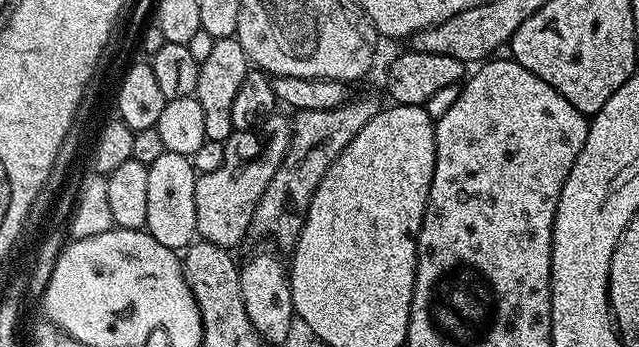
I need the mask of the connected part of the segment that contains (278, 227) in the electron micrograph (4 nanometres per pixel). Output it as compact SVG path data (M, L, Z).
M354 96L333 110L298 112L291 121L293 138L289 144L287 155L283 159L283 163L279 163L279 171L275 171L275 179L271 179L271 183L267 183L267 191L263 191L263 199L259 199L259 203L255 207L252 223L255 233L261 237L270 233L277 240L278 247L276 246L276 248L278 250L292 250L293 246L297 244L297 236L301 233L305 216L311 207L311 199L315 195L323 175L327 175L327 167L331 167L331 163L335 163L335 159L341 154L343 147L347 147L347 143L351 143L351 139L355 139L355 135L359 135L359 131L363 131L363 127L367 127L367 123L371 123L371 119L375 119L375 115L381 112L382 108L383 102L377 97L356 98Z

